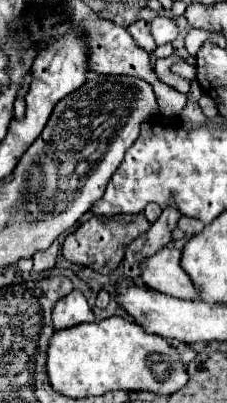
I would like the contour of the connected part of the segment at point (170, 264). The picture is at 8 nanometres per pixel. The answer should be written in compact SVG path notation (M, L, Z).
M163 247L143 263L141 281L169 297L197 299L199 291L193 287L191 277L181 267L181 251L177 247Z

